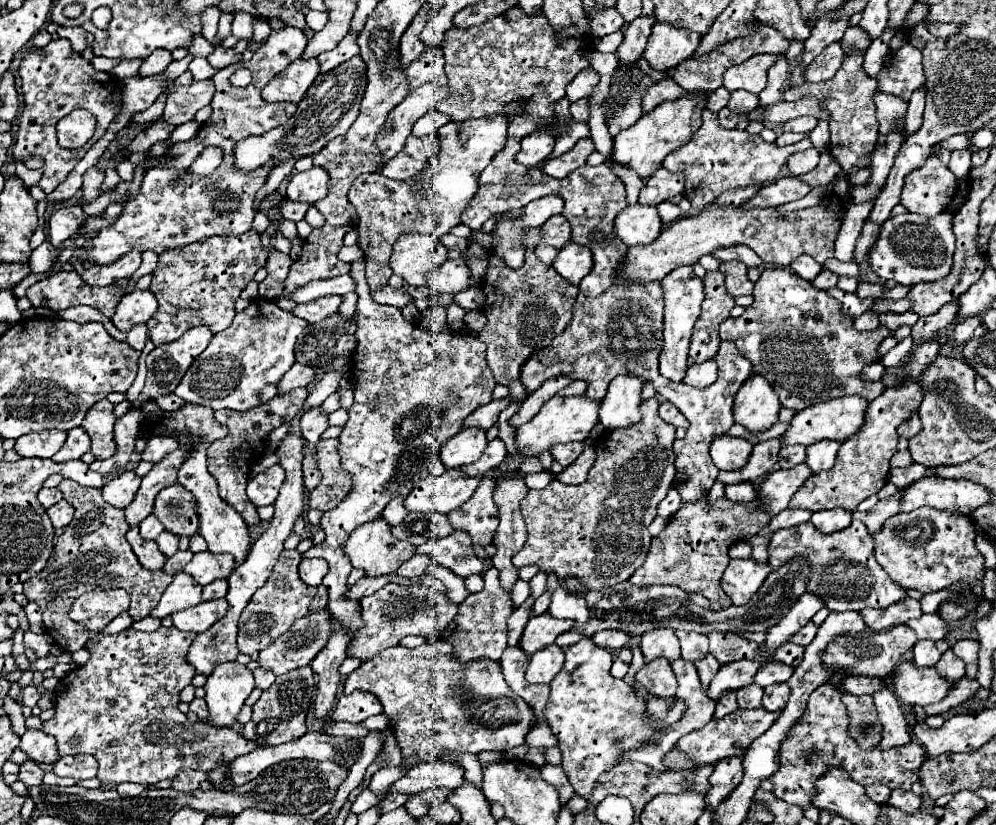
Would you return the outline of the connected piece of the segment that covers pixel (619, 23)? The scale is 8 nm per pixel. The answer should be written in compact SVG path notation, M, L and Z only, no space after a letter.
M612 8L612 10L600 10L600 12L596 12L596 14L590 18L590 32L592 32L592 36L596 36L596 38L608 36L608 34L620 30L622 26L624 26L624 20L622 20L622 16L616 12L616 8Z

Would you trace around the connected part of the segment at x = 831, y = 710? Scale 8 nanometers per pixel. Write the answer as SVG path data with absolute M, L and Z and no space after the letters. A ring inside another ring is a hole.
M822 684L820 688L816 688L810 694L808 708L802 720L794 726L794 732L790 732L790 740L782 746L780 768L770 778L776 786L774 796L778 796L788 804L798 804L800 808L812 806L810 798L814 796L814 780L818 780L818 776L826 772L826 768L834 768L834 766L846 770L852 776L852 780L864 786L884 784L890 790L896 790L896 788L910 790L910 786L918 780L918 770L922 762L926 760L926 752L922 750L922 746L918 742L910 742L908 746L892 748L884 752L880 748L872 748L864 752L856 744L856 740L850 738L848 722L850 720L840 700L838 688L832 684ZM812 746L816 746L816 754L812 756L812 760L806 760L806 754Z

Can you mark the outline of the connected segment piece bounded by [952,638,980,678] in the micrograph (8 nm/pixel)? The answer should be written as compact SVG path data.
M958 640L952 650L958 658L964 660L966 664L966 676L976 678L976 668L978 668L978 640Z

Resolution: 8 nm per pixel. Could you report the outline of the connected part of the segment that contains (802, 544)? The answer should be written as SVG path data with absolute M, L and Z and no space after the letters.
M854 520L848 528L832 534L822 534L814 528L812 522L804 522L800 526L778 530L772 534L768 542L768 564L772 568L780 568L794 556L806 558L812 566L806 592L822 598L824 606L832 612L886 608L902 600L906 596L906 590L898 588L898 584L894 584L890 576L886 576L884 568L874 558L872 546L874 540L860 520Z

